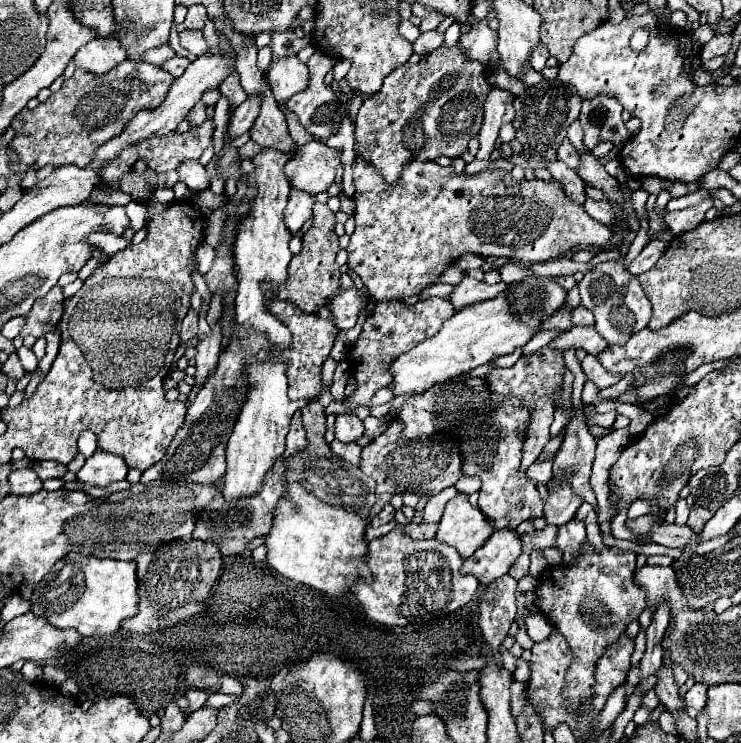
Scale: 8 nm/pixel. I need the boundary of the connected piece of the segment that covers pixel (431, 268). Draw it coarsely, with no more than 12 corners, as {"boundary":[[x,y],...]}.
{"boundary":[[355,158],[349,266],[375,300],[437,284],[463,254],[545,262],[615,228],[553,180],[387,184]]}

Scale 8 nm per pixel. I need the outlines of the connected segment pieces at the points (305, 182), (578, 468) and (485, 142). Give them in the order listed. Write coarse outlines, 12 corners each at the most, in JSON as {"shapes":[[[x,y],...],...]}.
{"shapes":[[[309,142],[285,164],[291,188],[317,196],[335,182],[341,150]],[[571,412],[565,440],[553,458],[553,484],[599,512],[589,486],[597,440],[585,414]],[[493,88],[485,100],[479,152],[487,160],[499,128],[513,122],[513,94]]]}

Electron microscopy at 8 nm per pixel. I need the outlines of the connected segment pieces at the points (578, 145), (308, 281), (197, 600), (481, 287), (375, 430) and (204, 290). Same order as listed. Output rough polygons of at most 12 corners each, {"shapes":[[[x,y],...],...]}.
{"shapes":[[[579,120],[569,126],[569,142],[577,152],[585,152],[583,128]],[[313,206],[279,300],[315,314],[339,292],[335,214]],[[187,538],[135,558],[131,634],[203,612],[221,570],[215,544]],[[463,278],[449,296],[459,308],[495,298],[505,282],[485,284]],[[391,416],[363,420],[364,435],[371,439],[379,436],[393,420]],[[197,268],[192,278],[195,289],[202,302],[210,303],[212,294],[206,285],[203,275]]]}

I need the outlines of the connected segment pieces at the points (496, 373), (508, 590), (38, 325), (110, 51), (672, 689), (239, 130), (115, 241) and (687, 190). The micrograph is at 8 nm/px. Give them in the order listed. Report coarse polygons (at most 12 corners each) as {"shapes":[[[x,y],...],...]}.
{"shapes":[[[541,348],[485,374],[491,392],[535,400],[563,386],[559,350]],[[517,580],[491,582],[480,601],[479,626],[499,668],[500,645],[515,618]],[[61,286],[35,300],[19,338],[41,338],[63,316]],[[95,38],[73,58],[77,68],[105,74],[123,60],[115,38]],[[661,666],[655,674],[659,702],[671,712],[685,708],[673,670]],[[259,96],[235,108],[229,134],[249,132],[259,116]],[[93,234],[89,242],[107,256],[131,246],[131,240],[113,234]],[[699,182],[695,184],[671,184],[671,198],[687,196],[699,190]]]}

